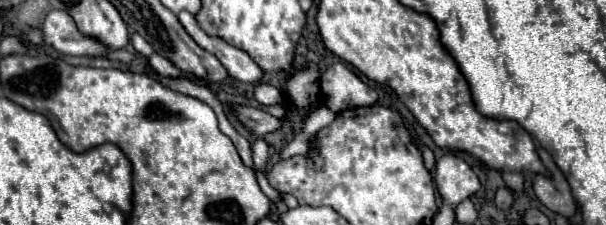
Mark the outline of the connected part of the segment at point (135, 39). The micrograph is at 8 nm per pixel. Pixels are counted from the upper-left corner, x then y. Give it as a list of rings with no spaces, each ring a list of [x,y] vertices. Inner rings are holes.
[[[132,33],[130,41],[132,41],[132,45],[134,45],[134,49],[136,49],[138,55],[142,55],[142,57],[150,57],[152,55],[152,45],[146,43],[138,33]]]

